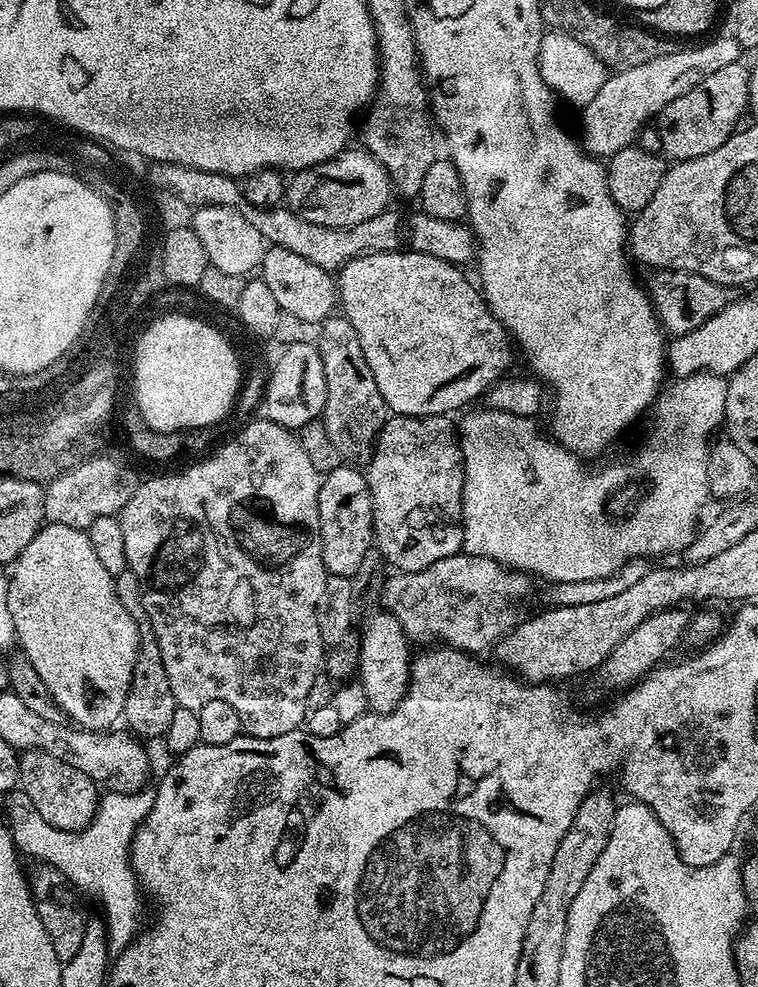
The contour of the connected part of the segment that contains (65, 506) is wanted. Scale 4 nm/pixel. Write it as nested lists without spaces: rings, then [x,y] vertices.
[[[97,454],[91,460],[83,460],[78,466],[66,470],[66,474],[46,484],[44,518],[47,523],[87,530],[90,522],[95,522],[98,518],[120,515],[126,502],[134,498],[138,475],[136,476],[134,469],[104,455]]]

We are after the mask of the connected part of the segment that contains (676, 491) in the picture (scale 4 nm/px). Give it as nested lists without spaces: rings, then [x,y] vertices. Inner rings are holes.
[[[695,372],[693,376],[671,382],[673,384],[669,383],[657,396],[651,409],[652,425],[644,445],[629,460],[612,460],[600,469],[587,468],[584,465],[587,463],[576,453],[569,452],[555,439],[544,437],[531,416],[506,414],[487,406],[481,407],[481,412],[465,411],[458,420],[464,459],[460,519],[464,525],[463,551],[469,556],[490,558],[536,578],[545,576],[560,584],[584,584],[587,580],[604,580],[614,575],[624,560],[650,555],[663,540],[672,544],[677,536],[687,541],[688,527],[695,522],[696,511],[710,496],[708,450],[714,436],[712,431],[724,422],[728,381],[713,372]],[[619,512],[628,524],[616,524]]]

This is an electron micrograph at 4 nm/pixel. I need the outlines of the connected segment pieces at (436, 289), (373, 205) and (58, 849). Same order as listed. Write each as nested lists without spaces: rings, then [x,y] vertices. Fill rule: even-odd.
[[[368,252],[364,256],[354,258],[338,273],[338,304],[342,314],[354,326],[354,334],[358,334],[358,342],[362,346],[362,354],[366,354],[366,366],[370,366],[370,374],[374,374],[374,383],[382,393],[389,413],[397,416],[448,416],[452,412],[459,413],[467,409],[471,400],[485,395],[488,389],[509,371],[514,356],[514,344],[508,331],[494,318],[494,314],[484,303],[483,295],[475,283],[472,284],[463,276],[457,265],[446,262],[442,258],[434,258],[430,254],[421,252]]]
[[[360,146],[349,147],[333,160],[313,168],[303,168],[286,184],[287,207],[298,210],[306,222],[318,222],[318,226],[358,226],[366,218],[389,211],[391,200],[394,200],[394,189],[388,171]]]
[[[13,790],[3,797],[3,819],[16,844],[16,851],[25,857],[33,856],[33,861],[62,870],[62,874],[66,874],[66,878],[70,878],[70,882],[85,897],[93,896],[100,900],[100,908],[104,911],[102,919],[108,928],[108,946],[116,954],[123,952],[142,928],[140,911],[144,908],[145,897],[136,878],[136,871],[132,868],[132,839],[136,827],[143,822],[146,814],[150,814],[152,797],[153,793],[148,790],[105,791],[92,821],[77,832],[50,826],[50,822],[38,814],[34,802],[30,802],[24,792]]]

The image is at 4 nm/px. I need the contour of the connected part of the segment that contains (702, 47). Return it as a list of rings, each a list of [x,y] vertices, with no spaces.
[[[725,34],[725,36],[718,37],[717,40],[707,40],[700,42],[705,42],[705,44],[700,44],[697,48],[682,46],[678,50],[678,54],[662,54],[658,58],[650,58],[650,62],[642,62],[642,66],[613,71],[605,79],[602,90],[598,90],[598,94],[594,94],[594,98],[590,98],[583,105],[583,147],[597,158],[613,156],[618,150],[629,147],[635,141],[636,133],[651,121],[648,119],[651,116],[652,119],[659,117],[661,110],[670,102],[674,102],[674,98],[686,94],[686,90],[698,86],[698,82],[702,82],[702,78],[706,78],[710,74],[714,74],[714,70],[722,70],[722,66],[730,66],[741,59],[742,49],[735,36]]]

